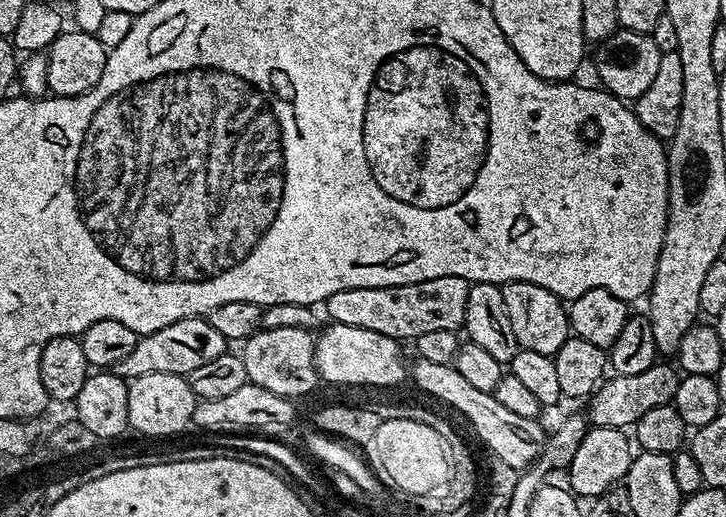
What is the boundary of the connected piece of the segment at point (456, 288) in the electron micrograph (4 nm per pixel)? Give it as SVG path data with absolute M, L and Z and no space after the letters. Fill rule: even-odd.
M457 276L430 278L426 282L410 282L381 288L338 290L327 300L328 320L345 326L358 326L375 333L389 335L397 341L411 341L430 330L463 329L469 281Z

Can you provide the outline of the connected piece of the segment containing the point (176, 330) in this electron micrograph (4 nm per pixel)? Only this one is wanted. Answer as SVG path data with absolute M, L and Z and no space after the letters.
M205 317L178 318L178 322L170 322L170 326L162 326L162 330L139 337L134 350L130 350L130 354L126 354L126 358L122 358L114 370L126 381L142 378L142 374L178 374L188 378L194 370L225 355L229 348L228 339L219 330L214 330Z

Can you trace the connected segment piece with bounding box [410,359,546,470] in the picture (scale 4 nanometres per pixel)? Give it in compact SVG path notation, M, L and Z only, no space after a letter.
M417 359L416 365L411 365L410 380L417 384L428 396L449 404L456 412L461 412L468 419L470 427L476 431L476 436L489 448L495 459L506 462L506 466L514 466L523 470L536 463L536 457L540 449L544 447L546 432L540 429L539 419L521 418L519 414L513 414L506 410L502 402L496 400L491 392L483 392L470 386L462 374L452 364L439 364L429 360Z

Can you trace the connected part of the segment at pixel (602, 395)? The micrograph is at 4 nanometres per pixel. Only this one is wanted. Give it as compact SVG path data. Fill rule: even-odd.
M668 362L654 363L650 370L642 370L642 374L613 375L605 379L587 401L587 404L589 403L588 412L586 411L587 423L594 428L631 429L638 422L638 418L654 410L654 406L671 404L675 401L680 377L681 373Z

